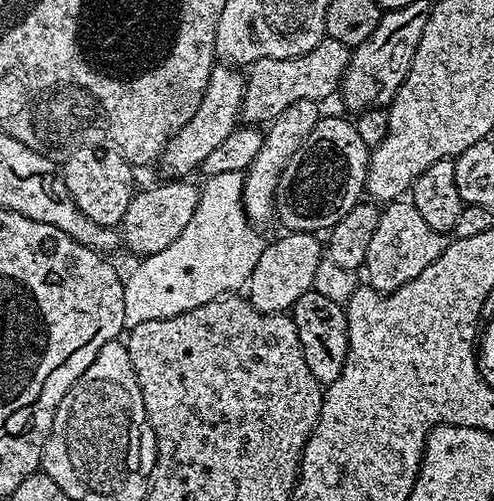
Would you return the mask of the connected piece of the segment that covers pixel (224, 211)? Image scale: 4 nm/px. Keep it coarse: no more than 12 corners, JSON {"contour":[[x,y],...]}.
{"contour":[[242,172],[126,273],[128,329],[238,293],[265,240]]}

